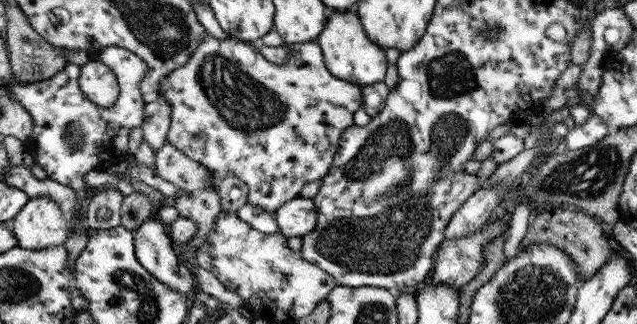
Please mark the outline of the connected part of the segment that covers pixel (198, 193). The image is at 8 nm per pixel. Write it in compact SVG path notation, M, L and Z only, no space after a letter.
M216 189L194 190L173 200L173 206L178 210L179 216L194 221L198 228L190 246L197 250L204 239L210 235L214 221L221 211L221 199Z

